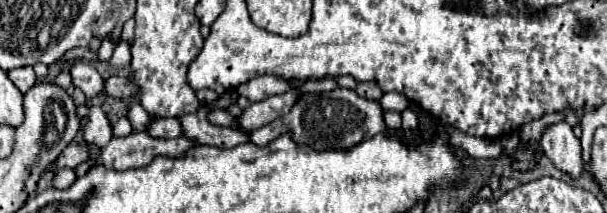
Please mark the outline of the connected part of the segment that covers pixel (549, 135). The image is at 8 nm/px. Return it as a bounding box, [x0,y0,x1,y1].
[541,123,583,177]

